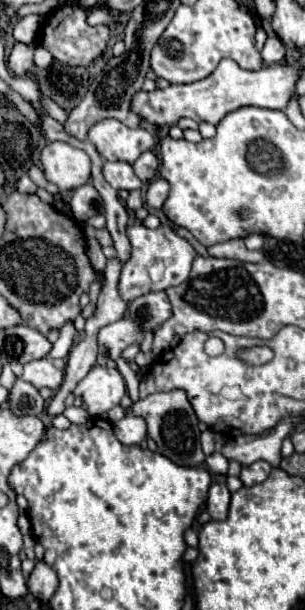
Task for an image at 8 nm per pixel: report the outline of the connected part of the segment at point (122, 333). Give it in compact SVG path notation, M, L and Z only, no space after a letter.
M121 318L113 324L107 324L99 330L97 334L97 344L109 348L109 354L113 360L119 358L119 354L131 346L133 342L141 342L143 340L143 332L139 330L139 326L127 318Z

